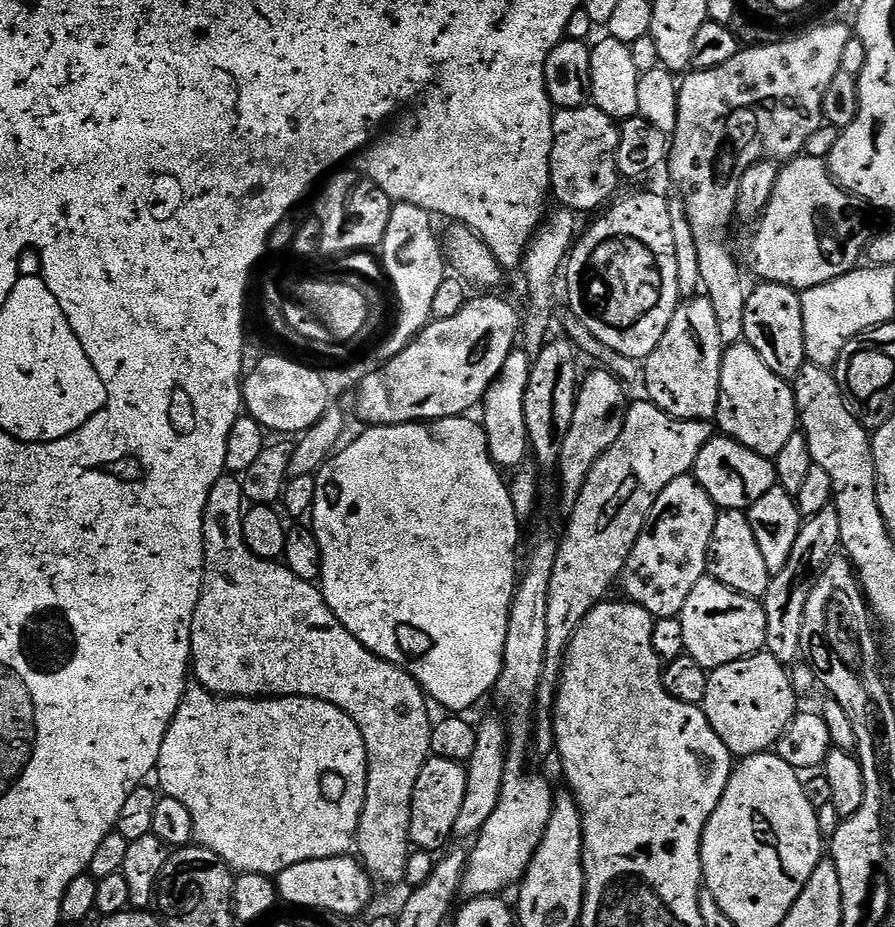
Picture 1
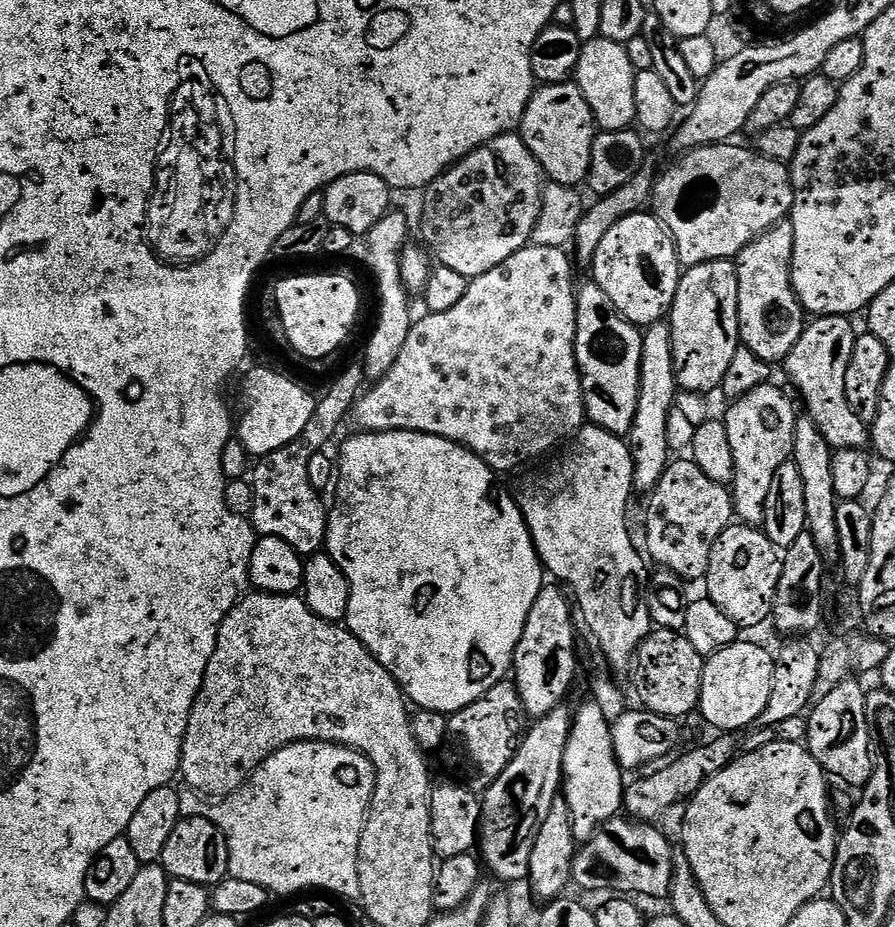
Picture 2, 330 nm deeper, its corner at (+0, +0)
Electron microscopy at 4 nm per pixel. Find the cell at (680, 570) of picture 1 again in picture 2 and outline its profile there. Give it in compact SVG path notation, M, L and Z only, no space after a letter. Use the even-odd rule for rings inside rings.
M676 458L664 469L650 499L647 555L652 555L661 569L678 574L685 582L703 581L708 575L714 542L734 520L731 491L714 482L690 458Z

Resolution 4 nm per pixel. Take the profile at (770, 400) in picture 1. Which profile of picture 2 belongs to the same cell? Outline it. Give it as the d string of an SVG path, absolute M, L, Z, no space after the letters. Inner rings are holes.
M769 382L758 386L754 390L750 390L750 394L746 394L741 400L733 400L727 405L728 413L722 416L724 425L726 426L726 434L730 434L730 450L734 454L734 478L730 485L730 491L732 494L732 507L734 509L735 515L739 517L743 523L749 526L760 526L764 523L764 507L766 506L766 498L770 495L770 486L774 482L774 474L778 474L778 466L789 463L792 447L794 446L794 430L796 429L796 421L798 419L798 411L794 405L788 401L788 396L780 388L775 388L775 383Z

